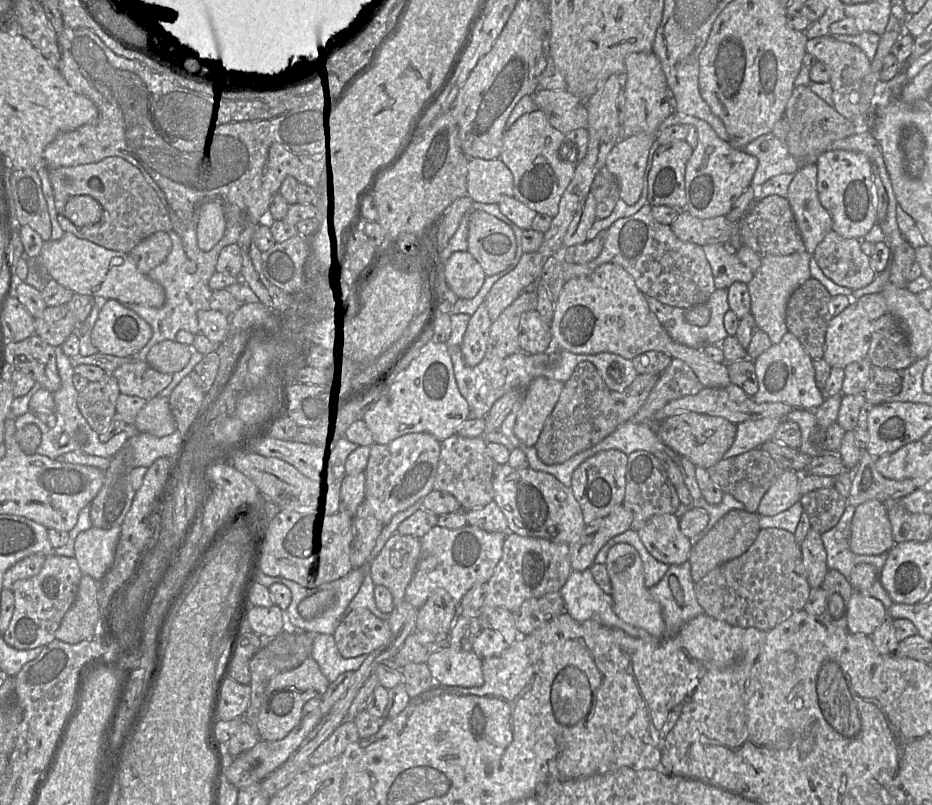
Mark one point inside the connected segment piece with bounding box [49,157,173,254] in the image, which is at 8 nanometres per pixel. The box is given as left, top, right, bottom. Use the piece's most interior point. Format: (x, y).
(132, 210)

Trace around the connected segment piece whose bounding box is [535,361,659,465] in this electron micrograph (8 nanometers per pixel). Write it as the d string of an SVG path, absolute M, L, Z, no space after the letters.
M589 361L580 362L570 379L564 383L559 400L547 418L535 445L538 457L548 465L561 464L574 455L600 443L620 425L632 419L646 402L650 392L658 381L659 375L638 374L635 380L621 392L612 391L599 375L596 367Z

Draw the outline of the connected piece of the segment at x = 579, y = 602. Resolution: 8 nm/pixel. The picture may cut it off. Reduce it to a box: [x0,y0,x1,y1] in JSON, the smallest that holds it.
[560,569,662,644]

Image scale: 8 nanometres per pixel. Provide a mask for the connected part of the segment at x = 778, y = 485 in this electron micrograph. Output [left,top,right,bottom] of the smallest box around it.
[756,469,800,516]

